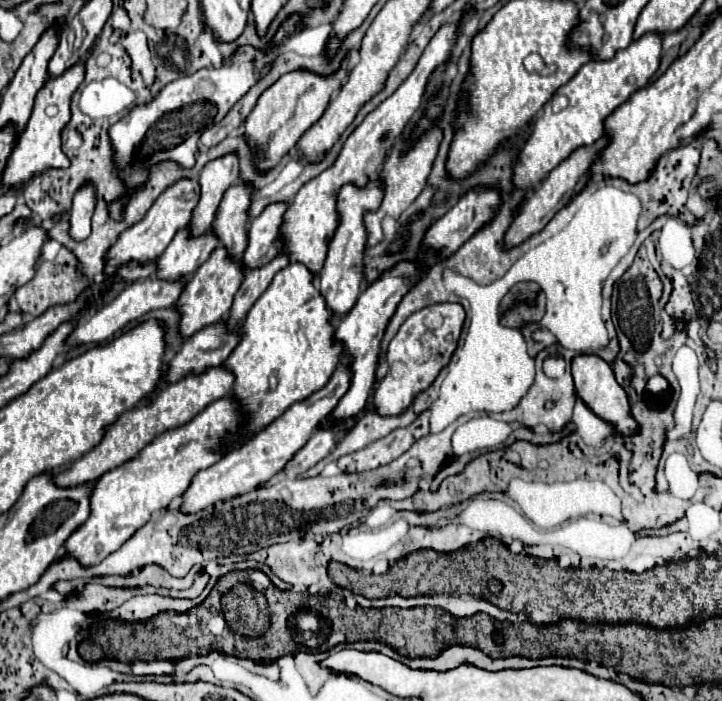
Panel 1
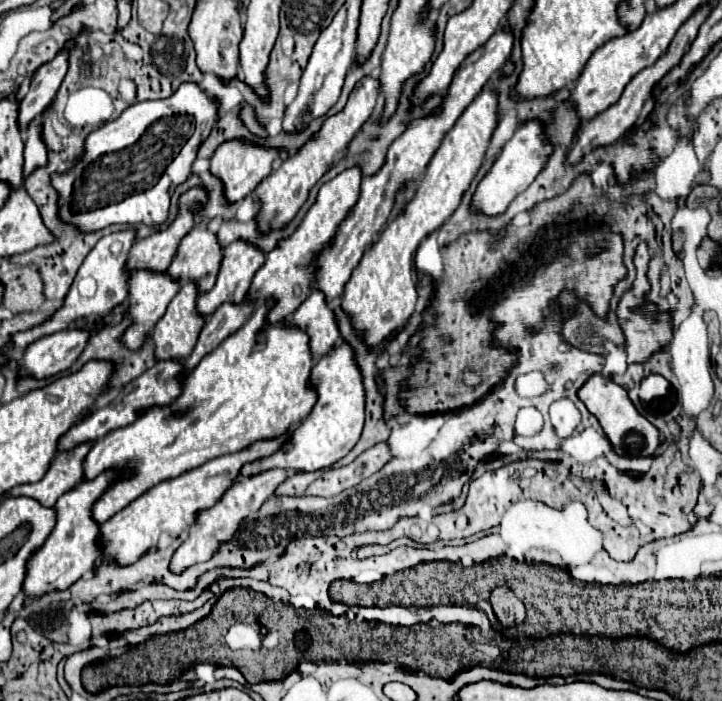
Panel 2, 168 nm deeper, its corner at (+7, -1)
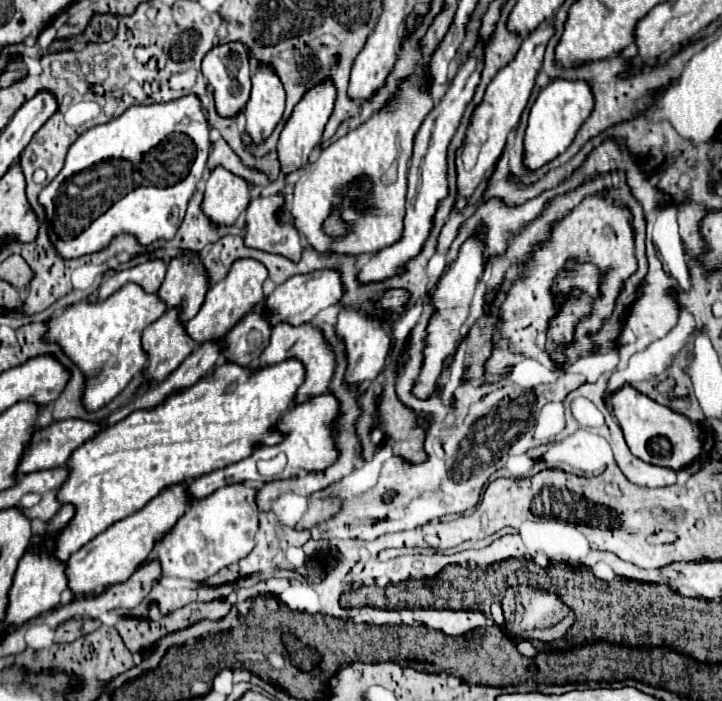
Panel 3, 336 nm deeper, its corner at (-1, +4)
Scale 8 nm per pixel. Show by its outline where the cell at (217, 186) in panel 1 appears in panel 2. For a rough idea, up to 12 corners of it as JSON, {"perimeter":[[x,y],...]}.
{"perimeter":[[203,187],[179,199],[177,219],[135,243],[125,271],[167,271],[179,241],[193,229]]}

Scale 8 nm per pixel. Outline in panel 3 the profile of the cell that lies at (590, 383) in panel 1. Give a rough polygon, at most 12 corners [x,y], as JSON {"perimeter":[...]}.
{"perimeter":[[625,384],[607,404],[629,450],[679,470],[701,426]]}

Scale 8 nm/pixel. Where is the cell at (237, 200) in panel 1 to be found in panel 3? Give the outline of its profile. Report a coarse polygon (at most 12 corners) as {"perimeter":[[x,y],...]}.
{"perimeter":[[191,250],[169,262],[157,294],[181,306],[187,322],[203,306],[211,282]]}

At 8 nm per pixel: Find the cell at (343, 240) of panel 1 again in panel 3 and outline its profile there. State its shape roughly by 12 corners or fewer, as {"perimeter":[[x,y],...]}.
{"perimeter":[[313,324],[273,326],[259,364],[301,358],[307,378],[295,402],[323,394],[335,352]]}

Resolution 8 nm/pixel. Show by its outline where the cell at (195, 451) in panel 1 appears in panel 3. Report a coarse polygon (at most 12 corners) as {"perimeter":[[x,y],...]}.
{"perimeter":[[73,504],[45,524],[41,544],[23,554],[9,590],[5,626],[59,606],[67,562],[57,536],[75,516]]}

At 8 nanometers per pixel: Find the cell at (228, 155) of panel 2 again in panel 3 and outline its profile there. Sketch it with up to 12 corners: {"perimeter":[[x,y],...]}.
{"perimeter":[[223,166],[211,170],[203,212],[233,224],[251,198],[249,182]]}

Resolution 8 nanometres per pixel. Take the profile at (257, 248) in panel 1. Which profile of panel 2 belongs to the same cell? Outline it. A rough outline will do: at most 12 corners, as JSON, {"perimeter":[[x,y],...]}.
{"perimeter":[[245,241],[223,251],[215,287],[197,299],[209,317],[223,303],[241,303],[261,251]]}

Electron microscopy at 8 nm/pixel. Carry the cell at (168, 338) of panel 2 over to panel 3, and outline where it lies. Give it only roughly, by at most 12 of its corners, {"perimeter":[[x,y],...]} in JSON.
{"perimeter":[[179,308],[145,328],[147,378],[161,382],[195,350]]}

